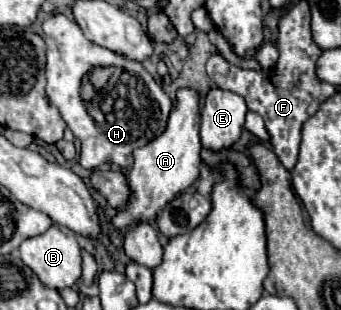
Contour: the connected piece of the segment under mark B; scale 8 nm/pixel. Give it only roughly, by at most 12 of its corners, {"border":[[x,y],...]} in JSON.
{"border":[[53,225],[25,239],[21,261],[49,289],[75,287],[75,233]]}

